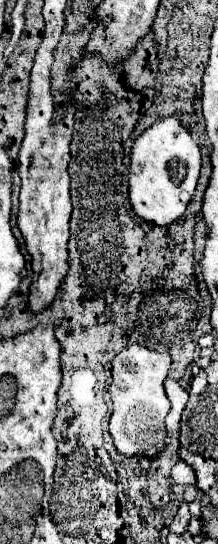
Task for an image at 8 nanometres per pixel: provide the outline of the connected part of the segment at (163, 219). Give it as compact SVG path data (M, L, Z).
M162 118L144 130L130 154L128 194L132 212L148 224L168 226L178 220L194 194L200 174L200 148L176 118Z

